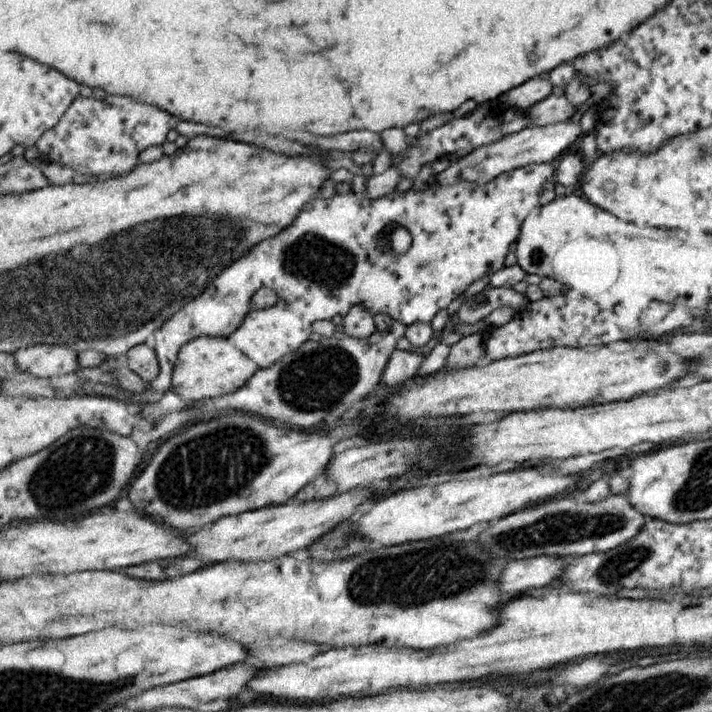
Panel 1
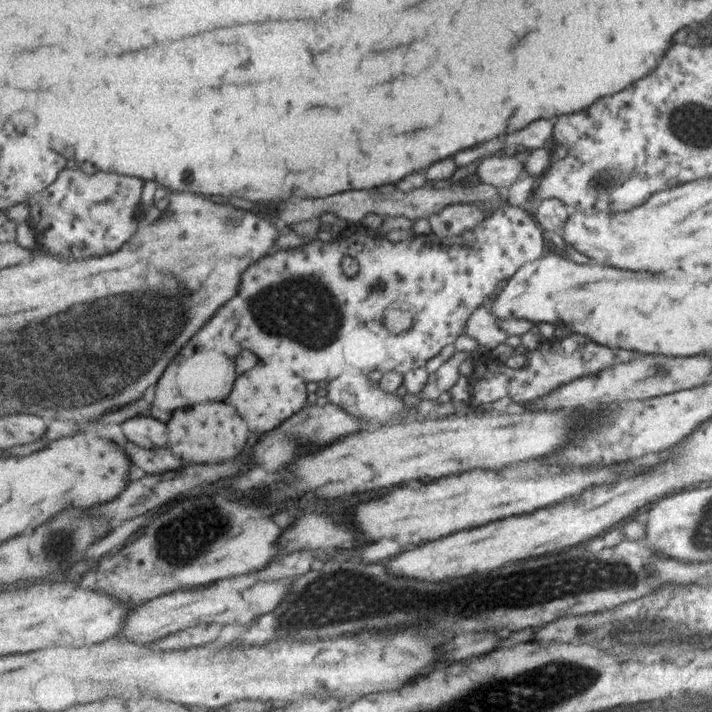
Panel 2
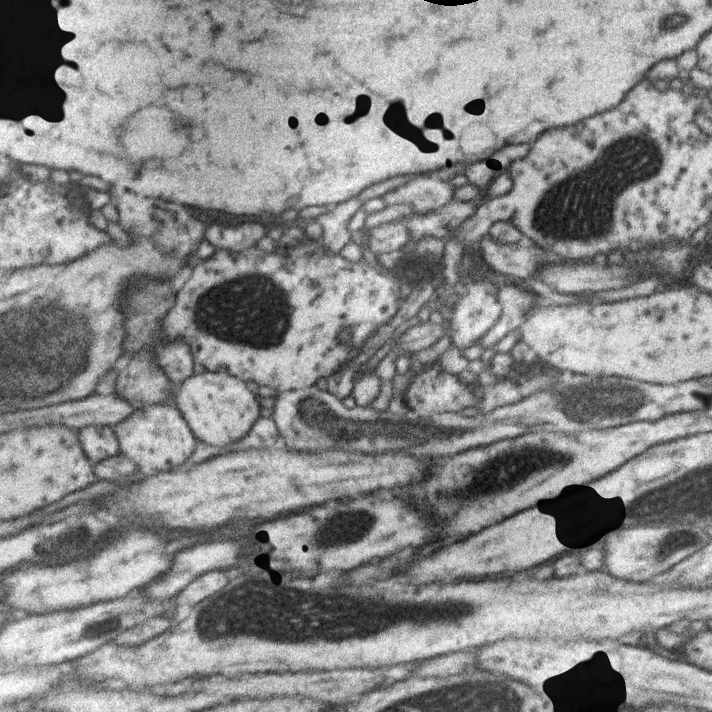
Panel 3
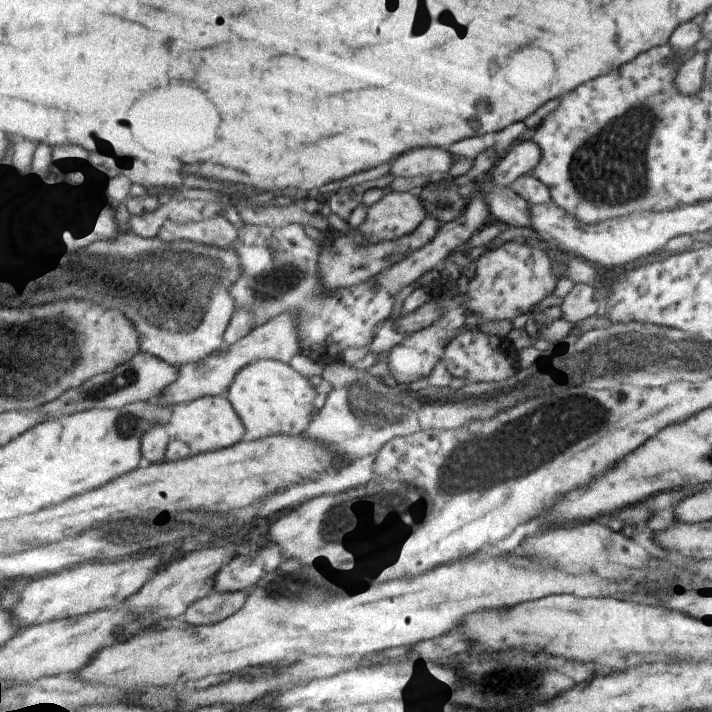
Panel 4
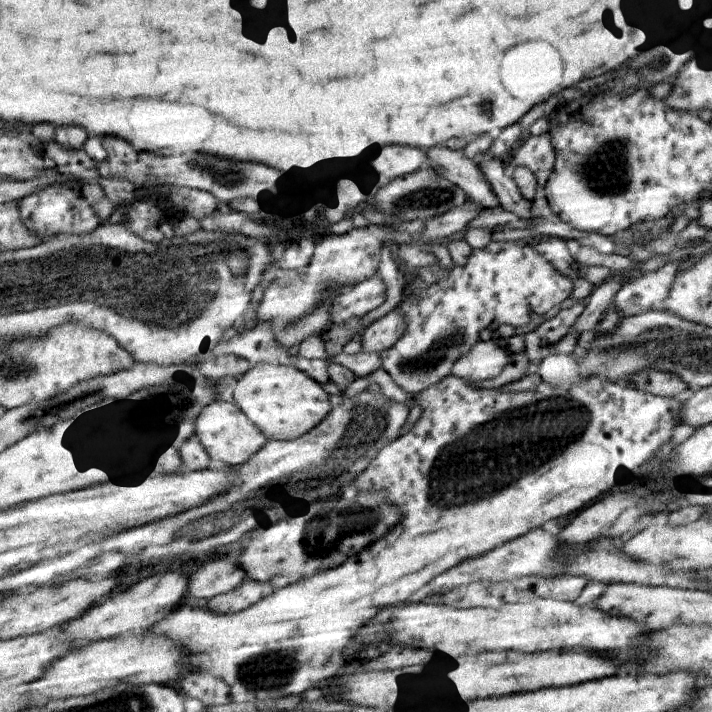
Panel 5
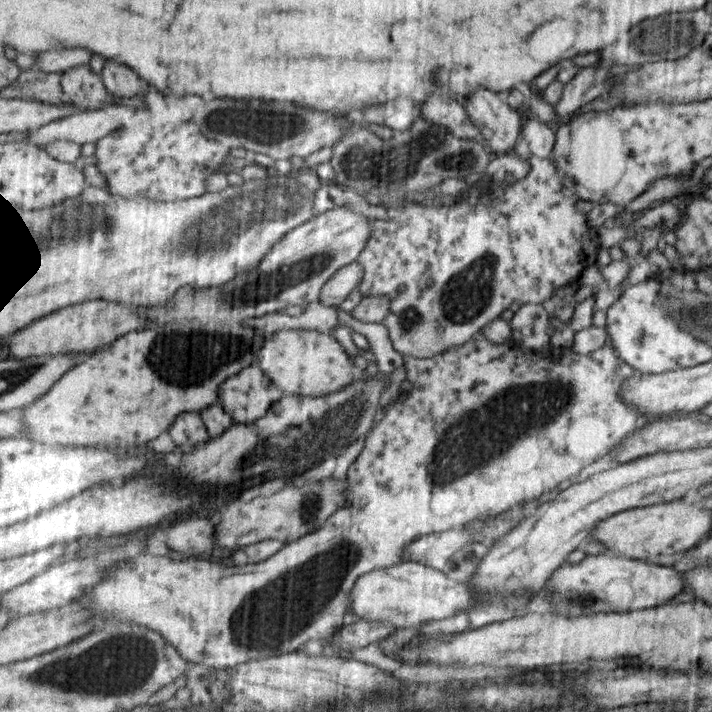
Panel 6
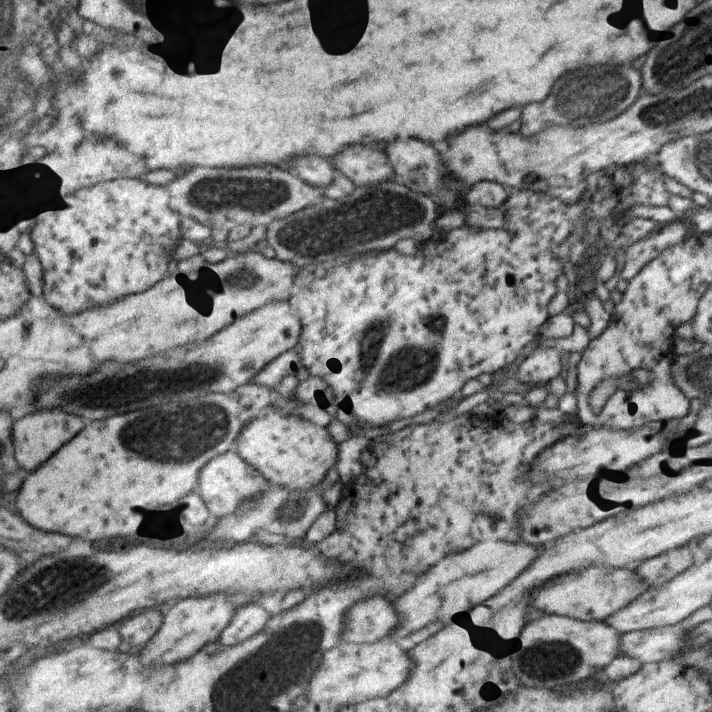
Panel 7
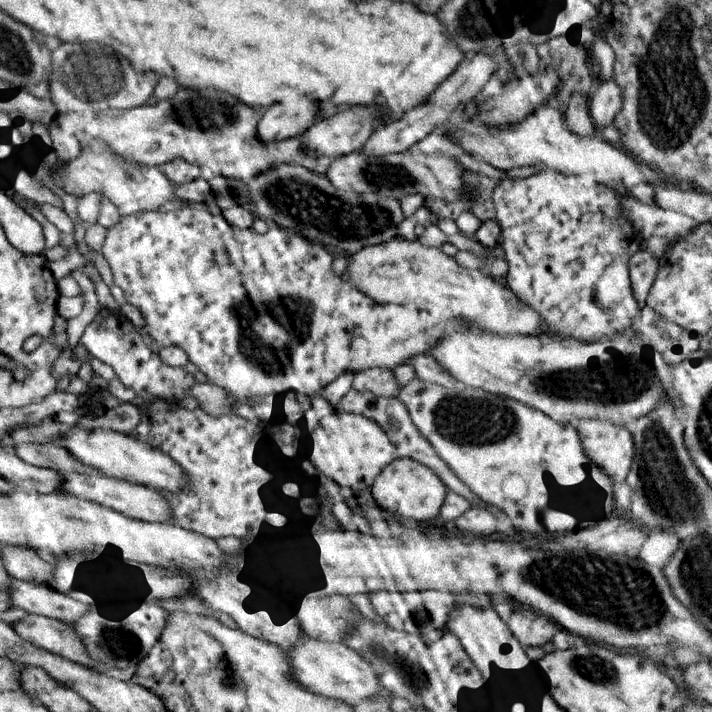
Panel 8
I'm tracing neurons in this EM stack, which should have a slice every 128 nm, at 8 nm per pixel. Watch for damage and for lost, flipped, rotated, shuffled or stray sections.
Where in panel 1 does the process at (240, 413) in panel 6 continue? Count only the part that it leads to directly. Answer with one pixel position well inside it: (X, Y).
(208, 368)

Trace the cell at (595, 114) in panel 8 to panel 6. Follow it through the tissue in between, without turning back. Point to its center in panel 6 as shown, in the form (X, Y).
(121, 81)

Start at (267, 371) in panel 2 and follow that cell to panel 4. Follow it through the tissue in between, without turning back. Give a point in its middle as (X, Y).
(272, 398)

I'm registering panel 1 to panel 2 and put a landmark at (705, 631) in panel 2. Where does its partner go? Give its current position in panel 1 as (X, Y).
(706, 587)

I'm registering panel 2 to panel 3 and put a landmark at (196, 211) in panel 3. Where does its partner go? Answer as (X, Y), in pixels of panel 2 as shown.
(242, 203)

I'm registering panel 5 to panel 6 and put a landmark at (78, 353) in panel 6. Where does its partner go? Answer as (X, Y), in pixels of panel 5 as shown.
(70, 403)

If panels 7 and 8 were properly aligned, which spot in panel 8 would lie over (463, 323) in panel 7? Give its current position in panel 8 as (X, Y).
(202, 306)

